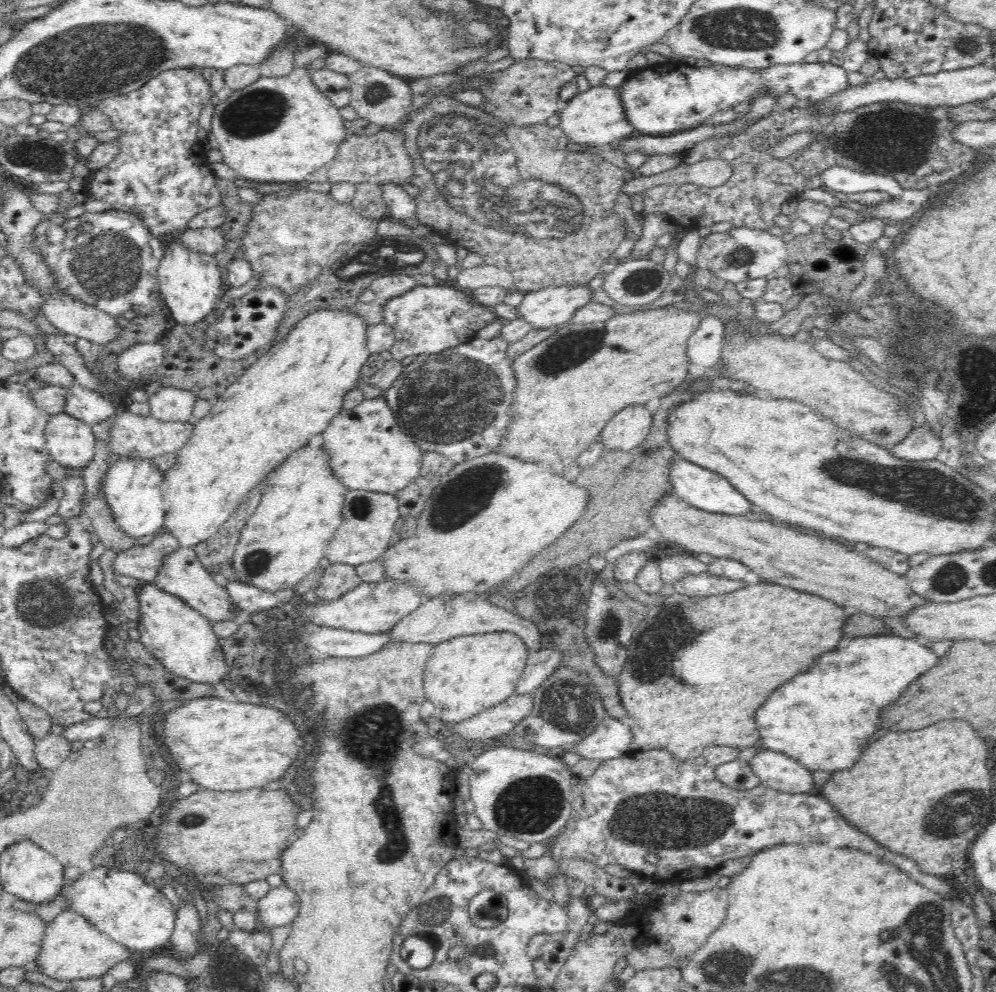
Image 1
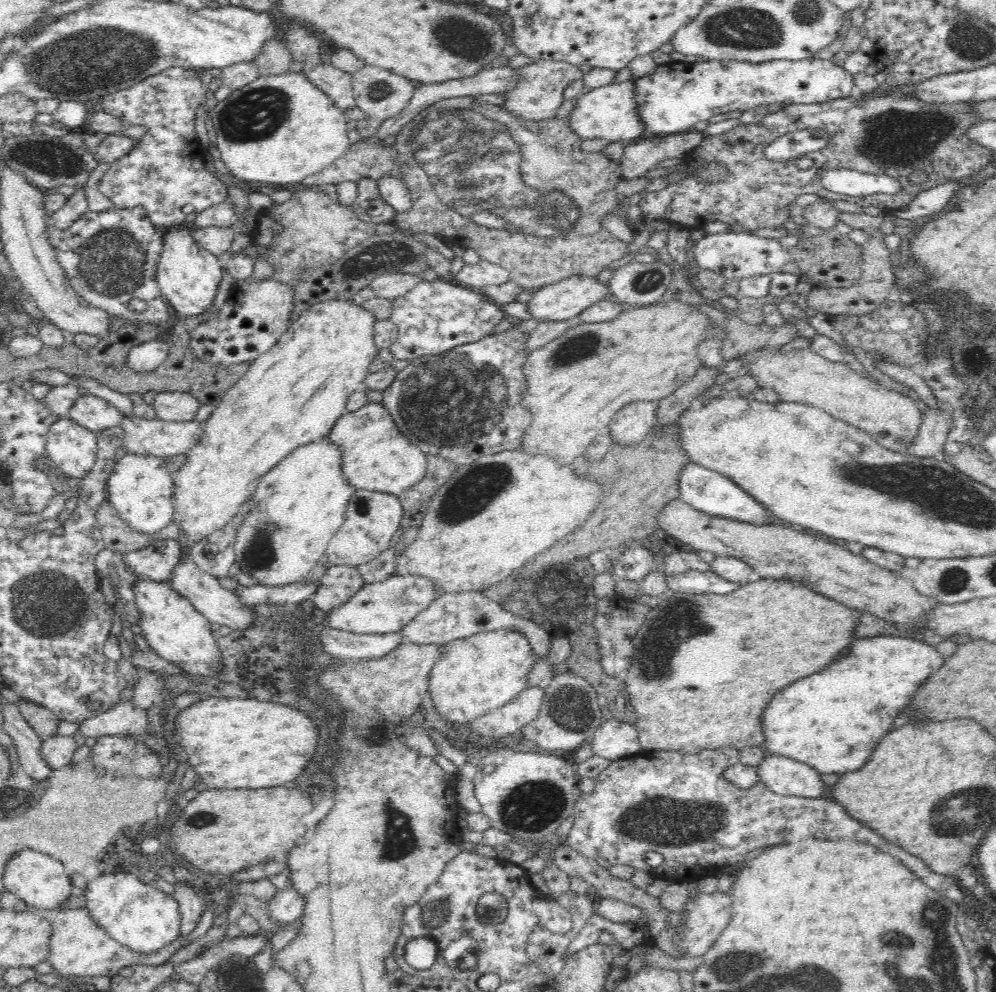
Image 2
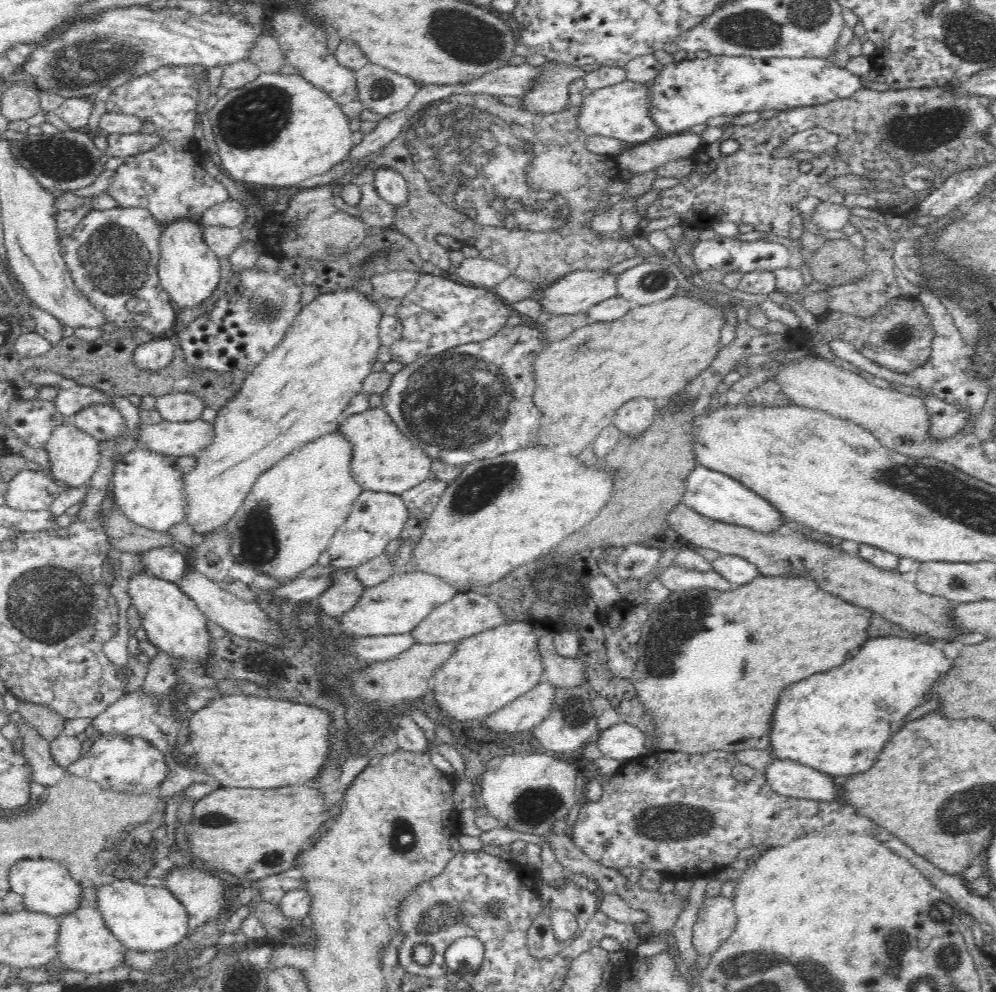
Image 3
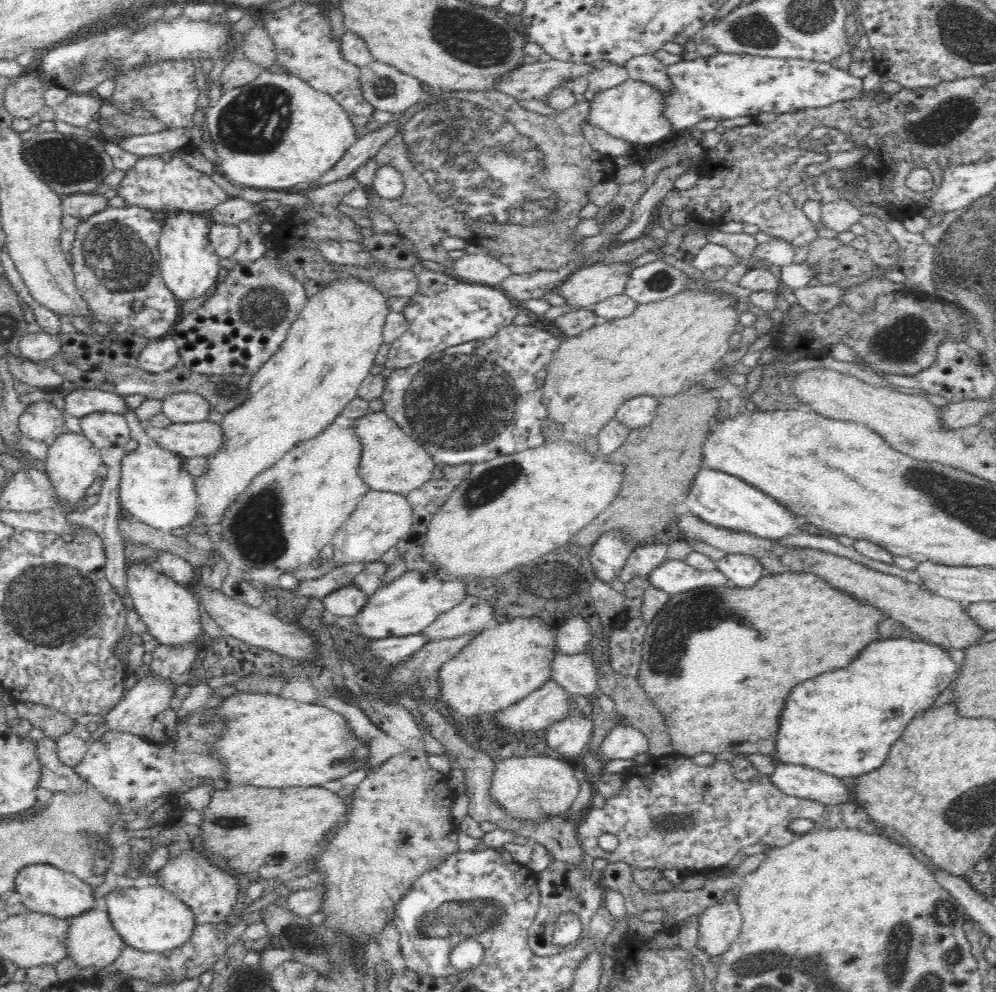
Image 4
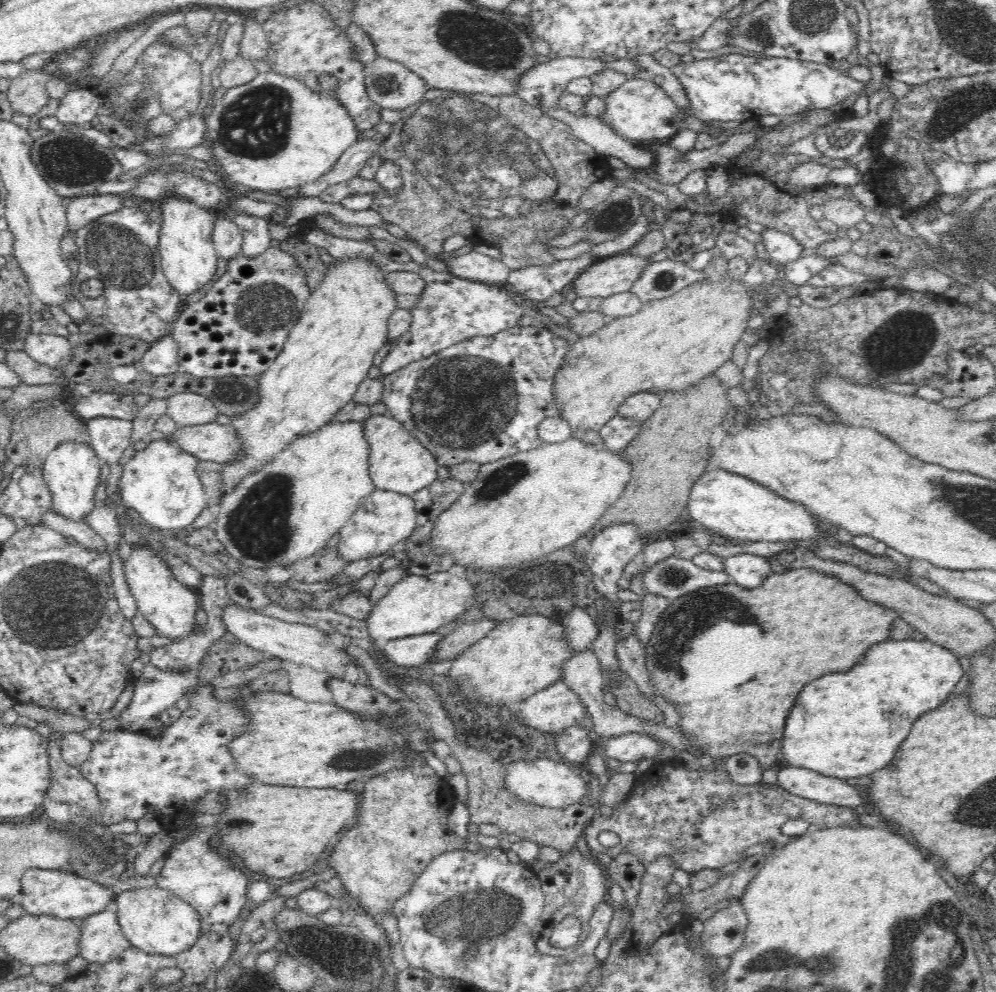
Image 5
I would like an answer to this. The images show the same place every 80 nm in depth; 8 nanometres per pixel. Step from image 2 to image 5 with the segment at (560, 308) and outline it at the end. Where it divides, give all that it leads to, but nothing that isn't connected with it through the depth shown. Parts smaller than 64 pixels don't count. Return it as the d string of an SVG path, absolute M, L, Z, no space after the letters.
M621 253L612 255L584 268L571 282L572 288L574 288L577 297L584 298L598 297L604 299L614 294L626 292L634 284L634 281L638 280L642 269L650 263L646 256L632 256L631 254Z

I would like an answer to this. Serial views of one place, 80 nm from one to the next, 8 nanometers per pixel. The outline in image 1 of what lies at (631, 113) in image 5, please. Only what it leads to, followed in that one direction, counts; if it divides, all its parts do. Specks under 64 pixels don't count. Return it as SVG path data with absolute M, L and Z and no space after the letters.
M596 86L576 94L568 100L568 104L560 111L560 123L566 135L572 143L579 145L606 145L616 140L637 134L634 127L626 120L625 108L622 106L622 97L618 88Z

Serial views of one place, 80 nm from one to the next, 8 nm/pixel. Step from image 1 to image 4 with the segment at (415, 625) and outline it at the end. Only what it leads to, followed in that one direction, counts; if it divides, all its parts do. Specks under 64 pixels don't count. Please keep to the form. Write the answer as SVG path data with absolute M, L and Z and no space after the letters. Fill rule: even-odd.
M468 595L459 605L439 614L439 617L422 629L420 635L430 641L459 638L480 633L495 623L495 610L484 598ZM584 652L580 654L564 655L555 654L550 663L551 679L572 695L582 695L585 700L593 705L599 694L597 670L591 656Z

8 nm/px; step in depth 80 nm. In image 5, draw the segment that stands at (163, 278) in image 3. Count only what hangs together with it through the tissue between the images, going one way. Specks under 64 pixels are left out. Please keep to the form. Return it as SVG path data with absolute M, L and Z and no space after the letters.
M168 196L161 202L163 224L159 236L159 253L161 265L168 282L180 294L194 294L202 286L206 286L212 276L216 274L218 266L218 253L213 245L213 228L217 221L218 212L210 208L200 208L197 204L192 204L191 200L182 200L181 196Z

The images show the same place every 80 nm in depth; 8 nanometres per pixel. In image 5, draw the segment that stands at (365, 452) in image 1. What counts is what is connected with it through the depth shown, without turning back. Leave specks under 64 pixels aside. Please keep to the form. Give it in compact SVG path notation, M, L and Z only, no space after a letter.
M386 414L373 415L362 421L370 447L370 478L377 489L411 496L437 479L436 469L439 464L436 457L417 438L414 438L401 422Z

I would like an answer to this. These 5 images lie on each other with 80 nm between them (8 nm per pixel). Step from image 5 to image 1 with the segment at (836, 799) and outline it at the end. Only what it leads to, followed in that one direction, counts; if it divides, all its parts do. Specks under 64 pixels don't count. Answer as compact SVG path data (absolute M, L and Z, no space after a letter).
M761 745L760 749L749 760L749 765L762 784L780 792L818 794L812 770L781 752Z

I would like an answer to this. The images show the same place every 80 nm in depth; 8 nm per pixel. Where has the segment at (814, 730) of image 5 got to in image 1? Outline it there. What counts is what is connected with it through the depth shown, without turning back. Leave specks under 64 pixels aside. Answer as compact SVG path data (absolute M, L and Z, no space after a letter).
M858 636L846 640L842 646L824 652L814 662L814 668L810 668L810 672L794 676L790 682L774 690L772 696L762 703L755 712L760 735L759 745L768 750L781 752L812 771L846 770L858 760L862 748L868 746L868 740L862 738L868 738L878 730L880 708L896 700L906 690L906 686L916 680L916 676L934 668L936 662L938 658L912 637Z

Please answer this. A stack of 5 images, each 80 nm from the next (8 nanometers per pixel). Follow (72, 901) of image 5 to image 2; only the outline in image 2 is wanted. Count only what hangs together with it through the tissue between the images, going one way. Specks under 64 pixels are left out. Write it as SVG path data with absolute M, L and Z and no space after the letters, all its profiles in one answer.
M22 849L12 854L5 864L3 883L6 891L18 894L27 906L53 911L60 910L62 902L72 892L70 875L63 863L34 849Z

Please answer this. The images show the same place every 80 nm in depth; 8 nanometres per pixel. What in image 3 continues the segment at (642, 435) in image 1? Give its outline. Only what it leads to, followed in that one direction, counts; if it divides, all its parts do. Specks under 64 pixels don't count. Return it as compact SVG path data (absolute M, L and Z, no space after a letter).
M649 398L629 400L615 411L613 425L624 436L642 434L654 422L657 414L656 402Z

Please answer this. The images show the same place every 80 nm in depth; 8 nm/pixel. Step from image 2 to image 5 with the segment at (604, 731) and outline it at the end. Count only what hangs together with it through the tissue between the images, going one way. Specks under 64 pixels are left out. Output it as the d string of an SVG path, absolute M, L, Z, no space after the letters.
M627 732L618 736L611 736L602 745L608 758L620 760L620 762L636 762L642 758L657 760L661 744L652 736L638 732Z

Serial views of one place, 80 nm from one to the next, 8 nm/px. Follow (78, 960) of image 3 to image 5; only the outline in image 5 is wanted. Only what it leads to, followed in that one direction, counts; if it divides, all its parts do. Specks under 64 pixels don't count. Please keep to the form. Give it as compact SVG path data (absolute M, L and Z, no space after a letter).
M112 902L102 911L81 919L79 954L91 962L107 963L130 948L130 941L118 924L117 907Z

